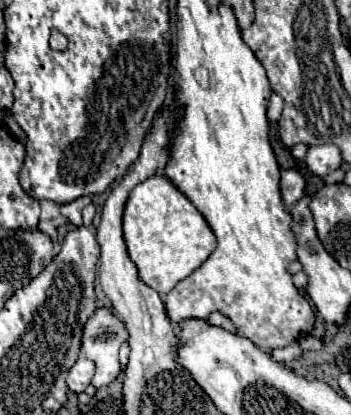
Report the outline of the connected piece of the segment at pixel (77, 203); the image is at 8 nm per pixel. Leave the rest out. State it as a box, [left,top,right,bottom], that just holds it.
[60,197,92,225]

